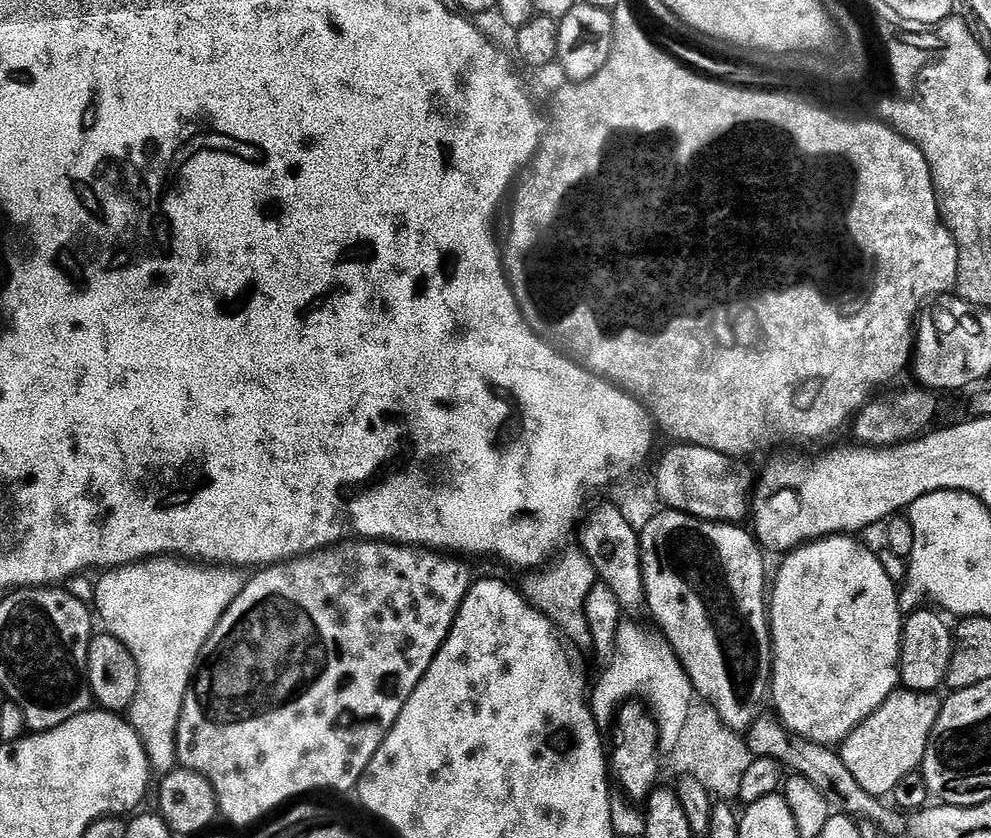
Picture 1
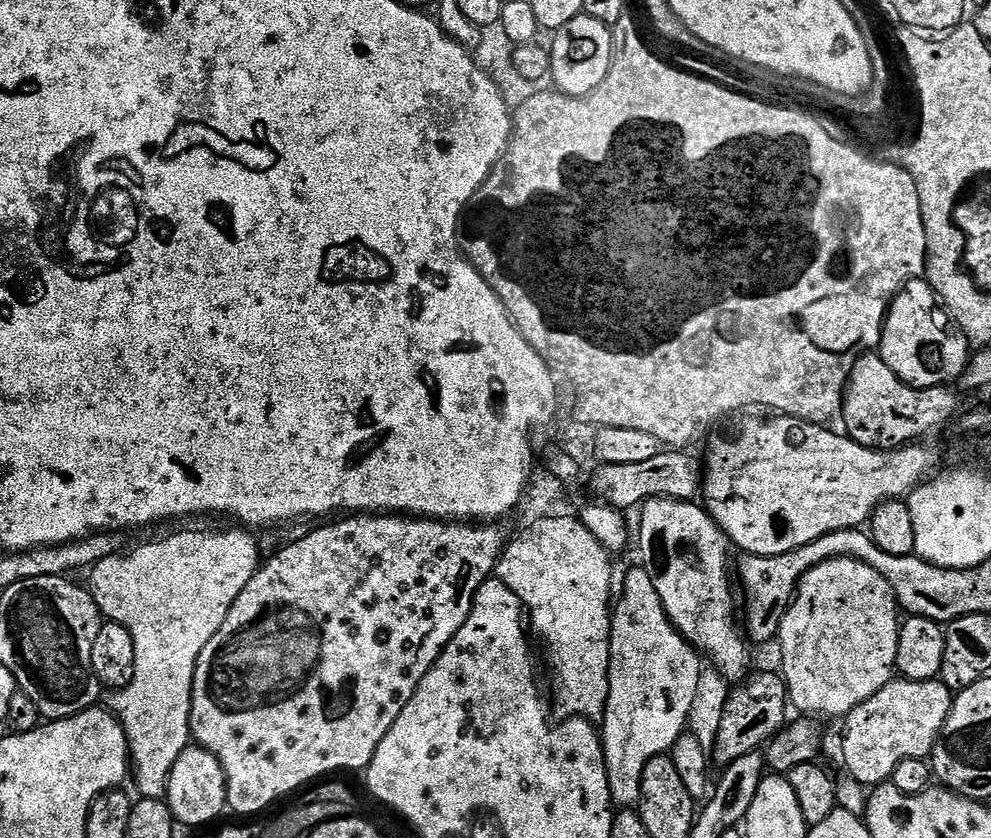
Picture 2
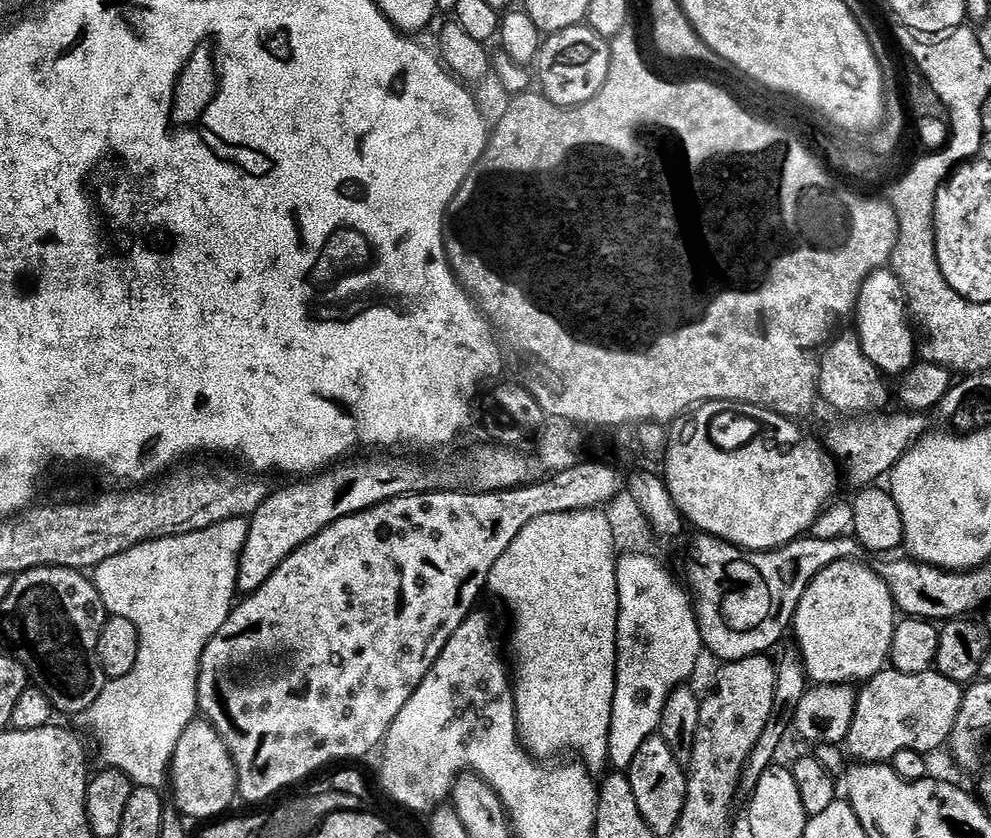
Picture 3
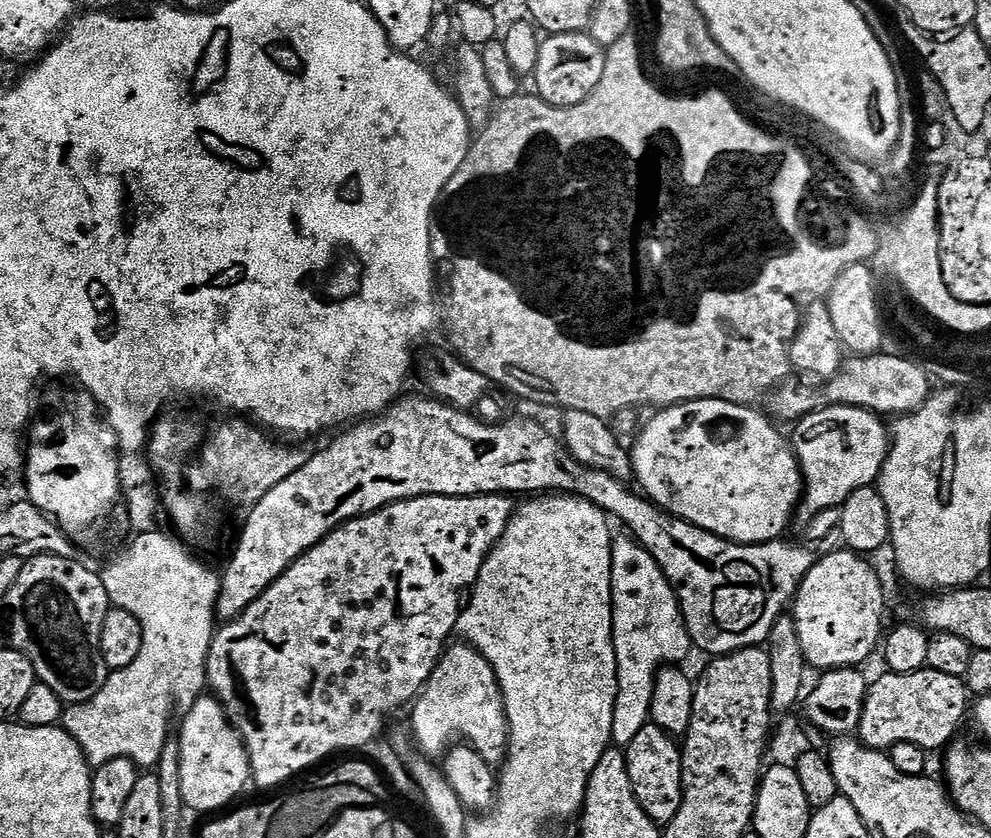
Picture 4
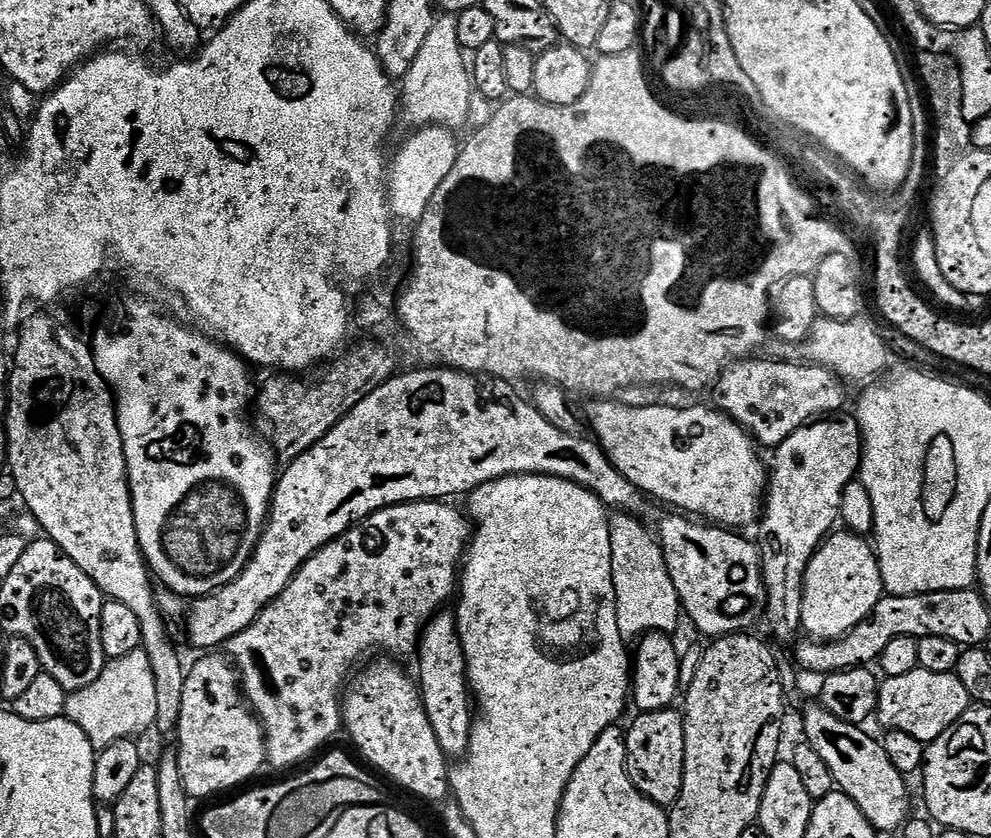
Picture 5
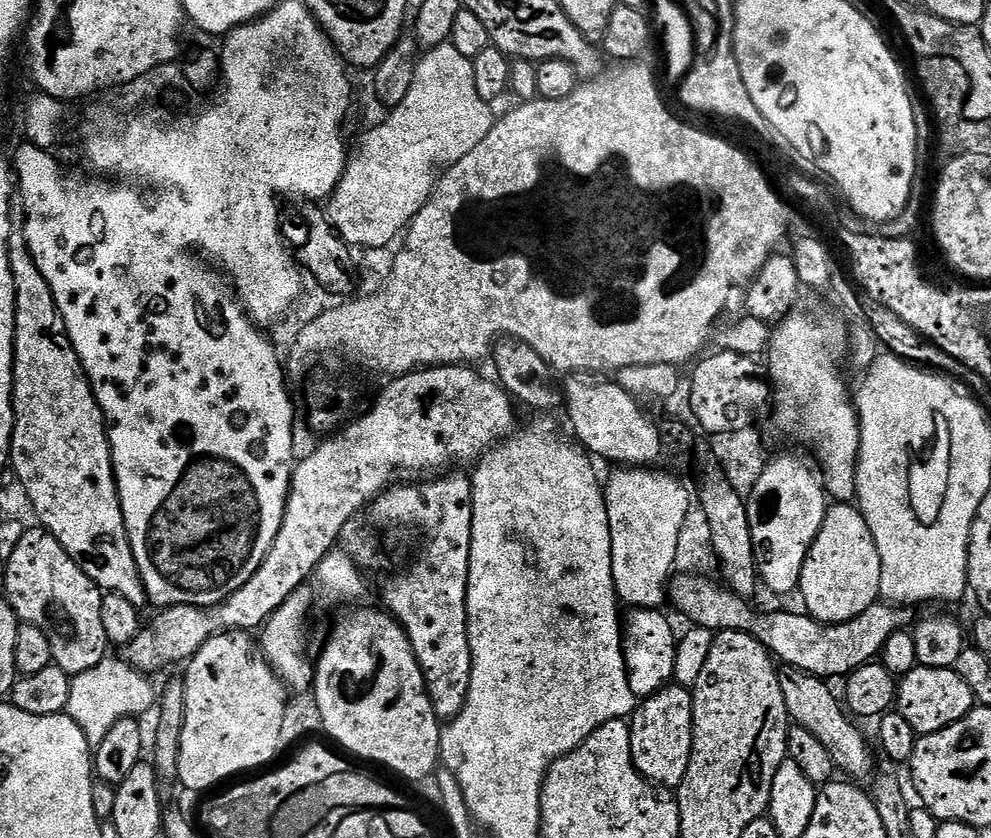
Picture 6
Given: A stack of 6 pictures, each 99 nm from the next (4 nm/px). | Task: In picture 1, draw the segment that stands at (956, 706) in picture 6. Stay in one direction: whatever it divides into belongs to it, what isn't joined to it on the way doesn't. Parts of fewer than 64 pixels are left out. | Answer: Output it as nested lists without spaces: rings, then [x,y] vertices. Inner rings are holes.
[[[901,687],[890,694],[886,702],[870,718],[866,718],[858,725],[846,739],[839,745],[838,751],[842,762],[846,762],[846,770],[854,774],[858,786],[866,790],[866,794],[881,798],[891,797],[894,786],[906,778],[906,774],[917,771],[924,763],[924,755],[928,749],[928,743],[932,737],[934,726],[940,717],[942,700],[939,695],[931,692],[911,692],[910,689]]]

